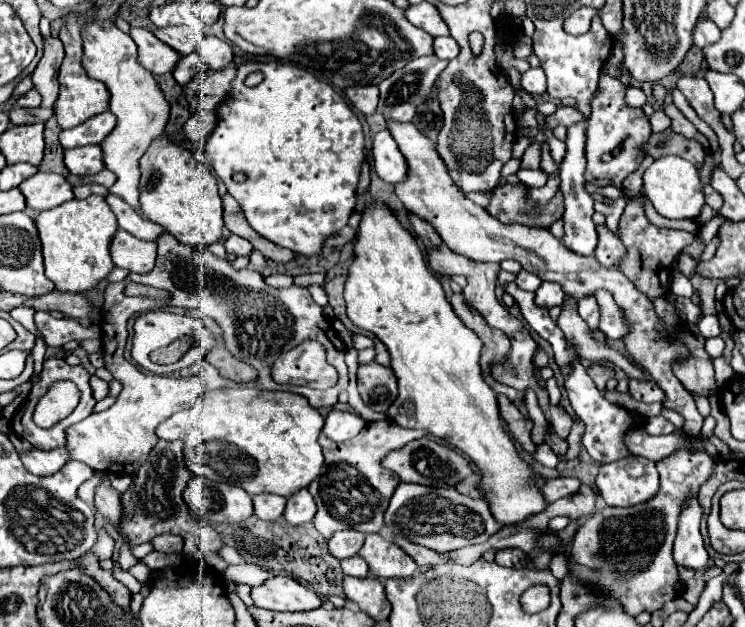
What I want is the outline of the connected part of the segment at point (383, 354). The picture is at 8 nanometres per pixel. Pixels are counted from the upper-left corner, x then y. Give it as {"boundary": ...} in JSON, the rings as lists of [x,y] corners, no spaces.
{"boundary":[[[370,336],[370,338],[372,338],[374,344],[376,344],[376,362],[378,362],[378,364],[384,364],[384,366],[390,366],[390,354],[388,354],[386,346],[384,346],[376,336]]]}

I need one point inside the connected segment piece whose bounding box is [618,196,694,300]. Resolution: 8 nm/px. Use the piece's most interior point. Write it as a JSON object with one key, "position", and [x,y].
{"position":[651,250]}

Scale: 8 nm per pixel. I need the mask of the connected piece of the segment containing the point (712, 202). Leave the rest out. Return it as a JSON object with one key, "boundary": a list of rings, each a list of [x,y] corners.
{"boundary":[[[709,185],[704,187],[705,201],[710,207],[718,210],[723,205],[722,197],[714,189],[711,189]]]}

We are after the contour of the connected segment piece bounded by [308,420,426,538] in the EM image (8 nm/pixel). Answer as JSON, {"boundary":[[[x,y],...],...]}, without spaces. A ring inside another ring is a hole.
{"boundary":[[[392,420],[368,422],[354,440],[334,442],[320,436],[320,446],[324,450],[324,464],[320,476],[308,486],[310,494],[316,500],[318,512],[314,516],[316,530],[330,538],[338,530],[358,530],[358,532],[380,532],[384,526],[384,512],[388,502],[400,484],[400,476],[380,466],[382,458],[392,452],[404,448],[408,442],[424,438],[424,430],[408,430],[398,426]]]}

